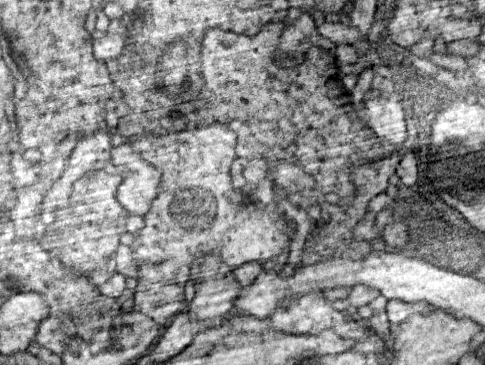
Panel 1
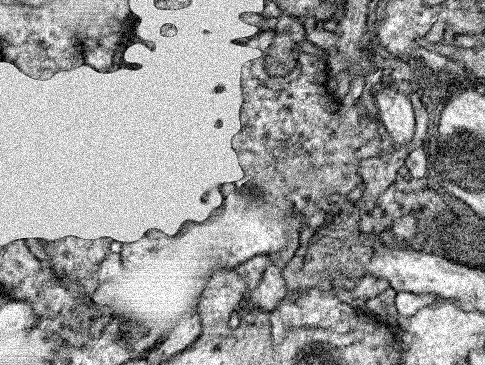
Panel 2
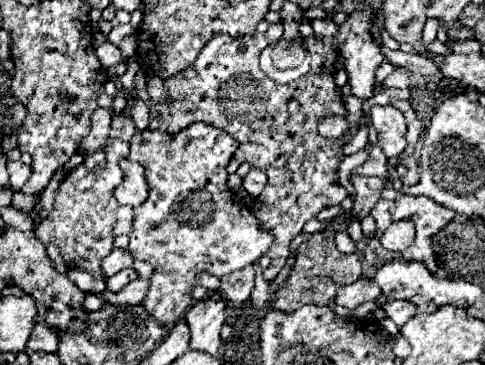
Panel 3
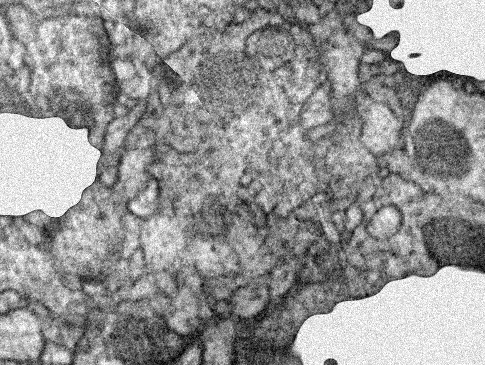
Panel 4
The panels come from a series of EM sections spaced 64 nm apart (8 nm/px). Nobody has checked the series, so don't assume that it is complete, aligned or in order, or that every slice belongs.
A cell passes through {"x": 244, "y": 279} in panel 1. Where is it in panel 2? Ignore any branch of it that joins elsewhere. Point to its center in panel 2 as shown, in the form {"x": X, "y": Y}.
{"x": 253, "y": 270}

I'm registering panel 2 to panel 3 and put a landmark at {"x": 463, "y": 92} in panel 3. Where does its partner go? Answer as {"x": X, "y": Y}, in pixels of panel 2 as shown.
{"x": 472, "y": 84}

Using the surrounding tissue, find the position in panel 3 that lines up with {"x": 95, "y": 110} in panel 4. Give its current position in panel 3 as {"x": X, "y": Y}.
{"x": 80, "y": 97}

